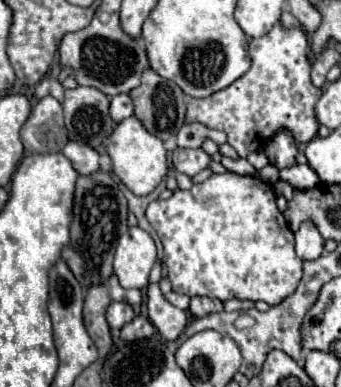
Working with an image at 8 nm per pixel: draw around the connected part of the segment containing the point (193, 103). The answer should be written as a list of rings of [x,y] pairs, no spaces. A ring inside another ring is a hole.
[[[276,24],[266,36],[250,40],[250,70],[240,76],[228,88],[208,96],[192,98],[188,102],[186,120],[202,122],[208,128],[216,128],[228,134],[228,144],[246,158],[252,150],[260,150],[260,144],[270,140],[276,130],[290,130],[298,144],[310,142],[318,134],[316,102],[322,96],[322,90],[316,88],[310,80],[308,64],[308,40],[300,28],[284,28]]]

